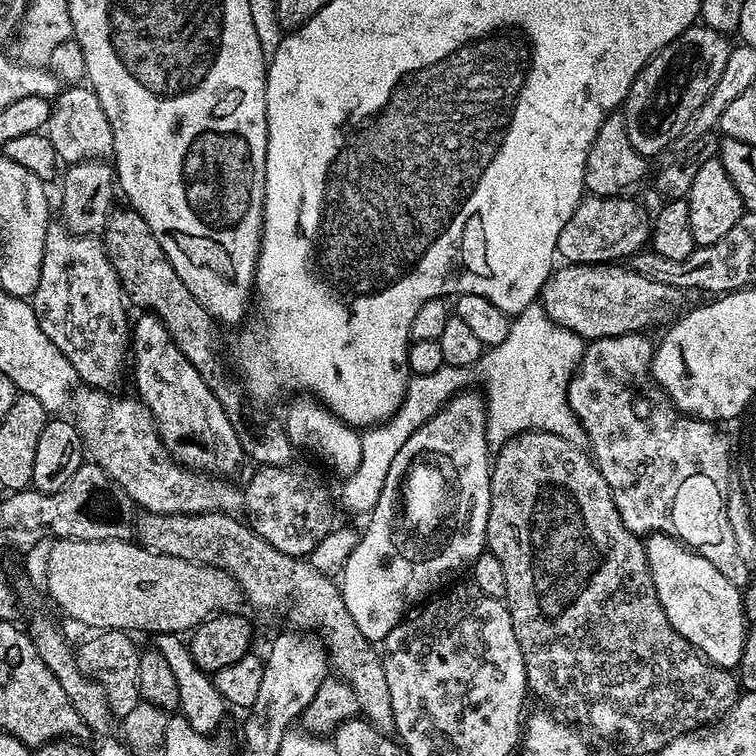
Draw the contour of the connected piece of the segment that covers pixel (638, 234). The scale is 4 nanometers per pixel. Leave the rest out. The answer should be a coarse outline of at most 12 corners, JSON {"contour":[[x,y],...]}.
{"contour":[[585,195],[558,234],[569,264],[610,264],[650,240],[635,199]]}

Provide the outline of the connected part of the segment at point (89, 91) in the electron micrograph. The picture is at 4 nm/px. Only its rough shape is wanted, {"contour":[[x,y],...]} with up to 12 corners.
{"contour":[[96,89],[51,101],[46,134],[65,165],[107,161],[114,129]]}

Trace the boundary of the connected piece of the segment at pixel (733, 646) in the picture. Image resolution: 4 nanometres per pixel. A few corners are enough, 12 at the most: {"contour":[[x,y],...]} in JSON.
{"contour":[[675,536],[644,553],[670,626],[709,664],[735,669],[741,589]]}

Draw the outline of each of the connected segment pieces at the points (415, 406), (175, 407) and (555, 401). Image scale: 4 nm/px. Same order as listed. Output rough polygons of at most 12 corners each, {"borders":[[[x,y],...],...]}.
{"borders":[[[445,364],[409,379],[405,398],[360,437],[358,470],[340,492],[372,513],[390,462],[423,424],[469,387],[469,369]],[[156,316],[135,317],[136,392],[185,468],[232,478],[242,442]],[[533,302],[478,365],[489,445],[583,445],[568,381],[586,341]]]}

